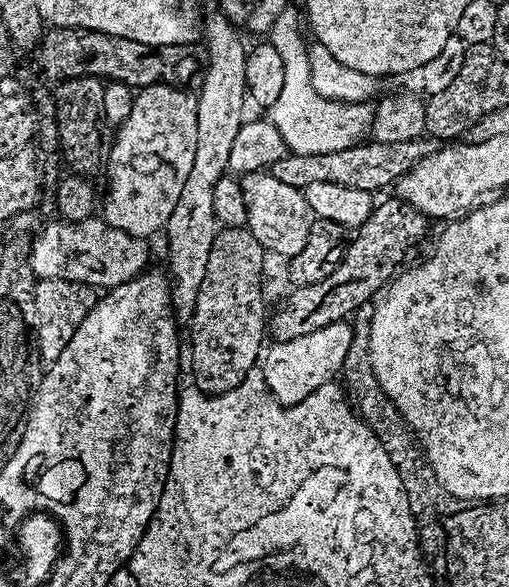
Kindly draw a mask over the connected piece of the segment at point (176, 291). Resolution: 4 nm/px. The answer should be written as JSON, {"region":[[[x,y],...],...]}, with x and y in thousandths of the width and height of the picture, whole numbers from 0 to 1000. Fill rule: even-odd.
{"region":[[[444,34],[409,43],[401,48],[401,61],[401,95],[409,107],[401,116],[405,133],[397,140],[397,157],[387,158],[389,240],[377,291],[369,295],[369,310],[361,310],[361,324],[354,324],[354,344],[346,344],[346,358],[338,358],[326,380],[334,416],[334,525],[344,543],[352,550],[358,547],[358,552],[371,550],[381,533],[385,501],[401,477],[411,428],[430,387],[418,361],[418,324],[426,307],[446,298],[456,242],[479,210],[475,189],[487,179],[481,140],[485,77],[475,77],[466,51]]]}

